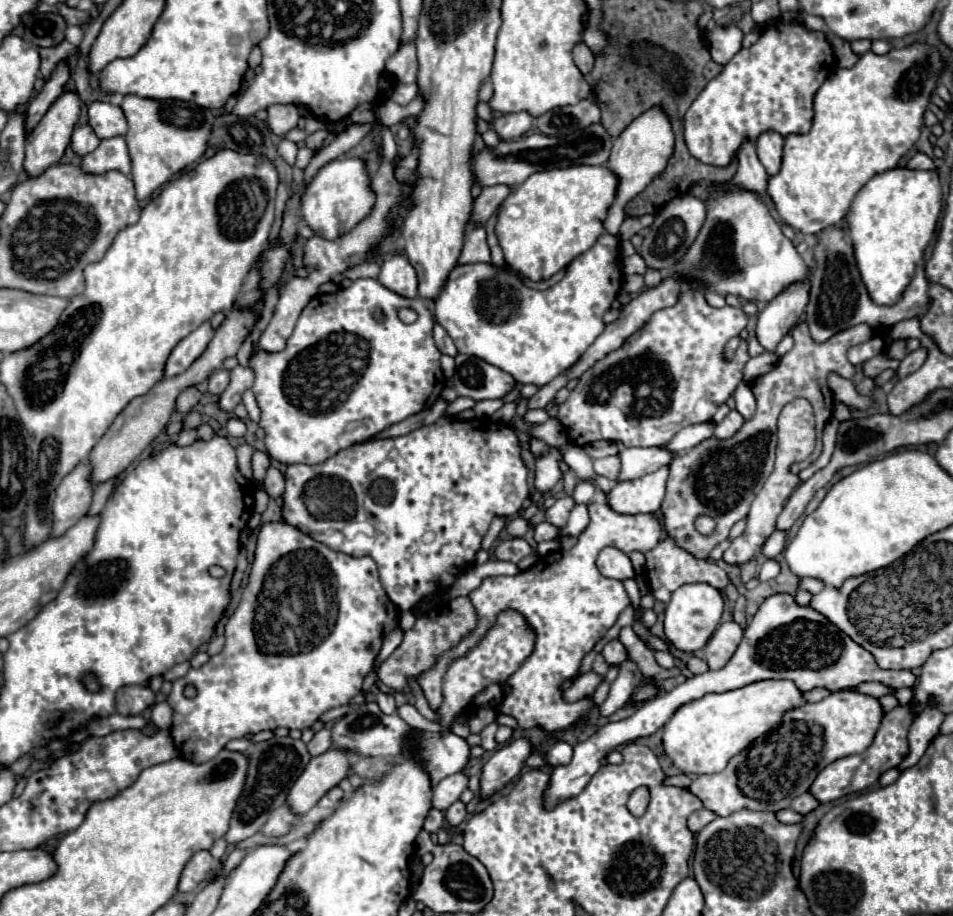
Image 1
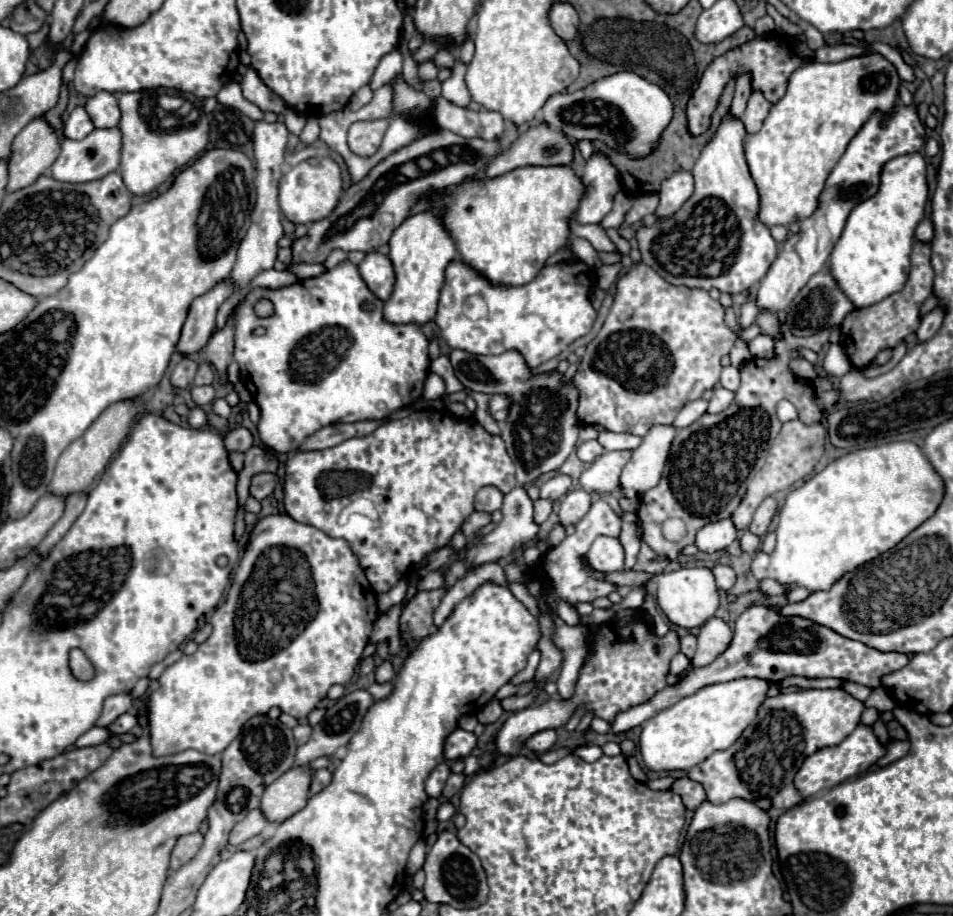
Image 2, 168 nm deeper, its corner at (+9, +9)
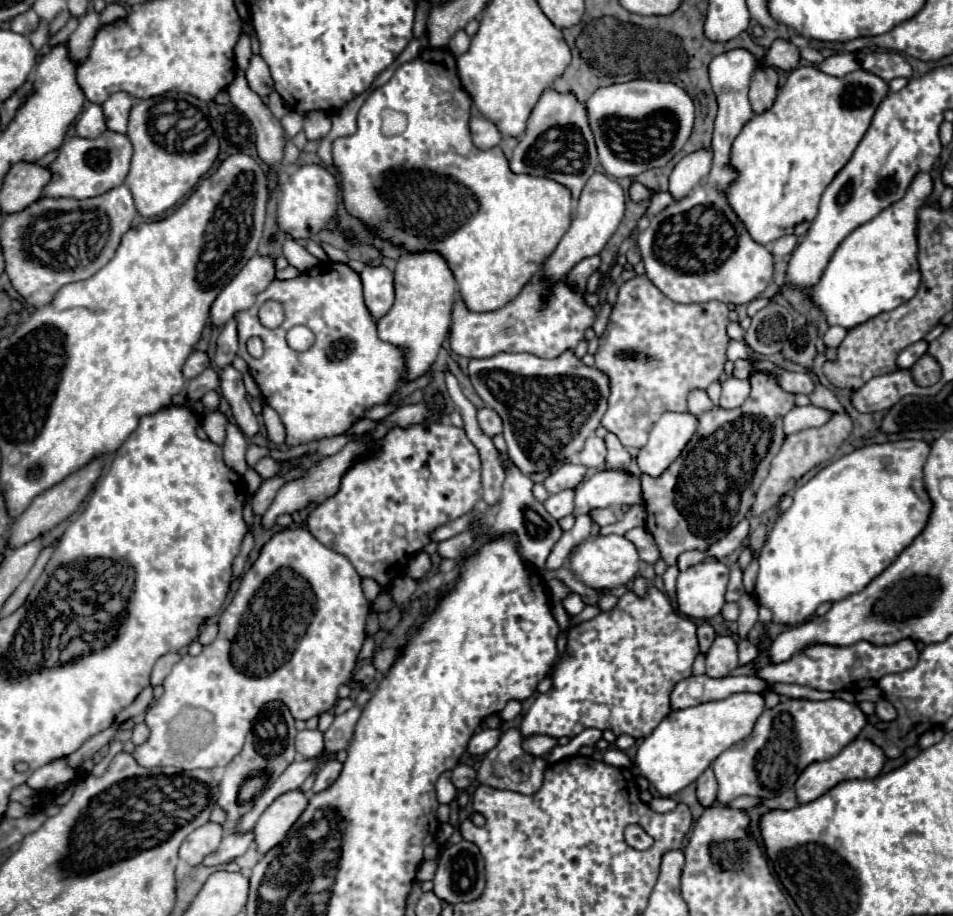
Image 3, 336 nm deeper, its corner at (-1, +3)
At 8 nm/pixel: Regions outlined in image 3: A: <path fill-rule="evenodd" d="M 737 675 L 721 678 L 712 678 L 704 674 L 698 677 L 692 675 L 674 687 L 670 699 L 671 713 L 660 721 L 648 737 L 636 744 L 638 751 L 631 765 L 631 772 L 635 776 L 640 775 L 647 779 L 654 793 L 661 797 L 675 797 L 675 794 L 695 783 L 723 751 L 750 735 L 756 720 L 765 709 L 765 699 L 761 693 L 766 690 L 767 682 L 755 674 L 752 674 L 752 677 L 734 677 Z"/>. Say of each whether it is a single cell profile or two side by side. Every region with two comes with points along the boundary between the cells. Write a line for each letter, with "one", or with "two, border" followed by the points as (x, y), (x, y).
A: two, border (760, 694), (751, 691), (734, 692), (719, 700), (700, 702), (694, 706), (671, 710)

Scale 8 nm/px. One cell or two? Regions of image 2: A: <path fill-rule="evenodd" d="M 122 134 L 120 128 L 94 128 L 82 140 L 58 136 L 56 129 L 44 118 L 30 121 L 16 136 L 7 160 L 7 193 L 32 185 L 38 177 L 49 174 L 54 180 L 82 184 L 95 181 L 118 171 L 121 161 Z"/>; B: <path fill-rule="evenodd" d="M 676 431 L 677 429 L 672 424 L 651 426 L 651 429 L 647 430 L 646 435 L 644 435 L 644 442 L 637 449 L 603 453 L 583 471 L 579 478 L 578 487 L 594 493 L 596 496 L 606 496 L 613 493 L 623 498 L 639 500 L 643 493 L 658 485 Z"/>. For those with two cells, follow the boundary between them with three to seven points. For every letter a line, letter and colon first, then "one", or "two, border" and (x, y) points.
A: two, border (60, 137), (58, 141), (58, 154), (49, 168), (49, 173)
B: two, border (633, 450), (619, 474), (618, 493)

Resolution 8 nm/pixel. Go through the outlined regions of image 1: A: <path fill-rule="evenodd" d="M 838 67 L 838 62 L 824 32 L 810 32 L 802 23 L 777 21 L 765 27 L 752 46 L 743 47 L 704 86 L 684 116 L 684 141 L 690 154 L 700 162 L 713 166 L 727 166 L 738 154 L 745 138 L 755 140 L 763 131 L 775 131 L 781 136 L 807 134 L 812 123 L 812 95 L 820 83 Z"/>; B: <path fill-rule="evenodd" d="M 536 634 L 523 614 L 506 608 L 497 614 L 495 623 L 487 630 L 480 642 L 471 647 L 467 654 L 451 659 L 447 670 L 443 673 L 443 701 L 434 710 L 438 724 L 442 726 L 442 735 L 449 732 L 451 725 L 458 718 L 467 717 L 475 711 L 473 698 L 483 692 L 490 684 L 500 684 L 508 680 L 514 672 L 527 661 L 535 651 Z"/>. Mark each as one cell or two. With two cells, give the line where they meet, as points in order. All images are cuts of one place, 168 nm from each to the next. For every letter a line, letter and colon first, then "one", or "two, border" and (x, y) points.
A: one
B: one

